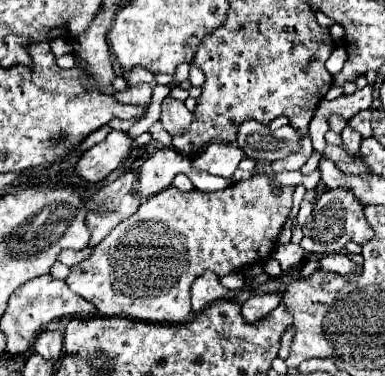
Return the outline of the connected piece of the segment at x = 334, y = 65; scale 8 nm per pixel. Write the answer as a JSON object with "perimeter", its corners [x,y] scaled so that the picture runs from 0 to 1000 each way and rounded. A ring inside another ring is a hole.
{"perimeter":[[[875,122],[855,157],[847,162],[844,176],[849,186],[870,202],[891,181],[901,160],[901,136],[894,122]]]}

